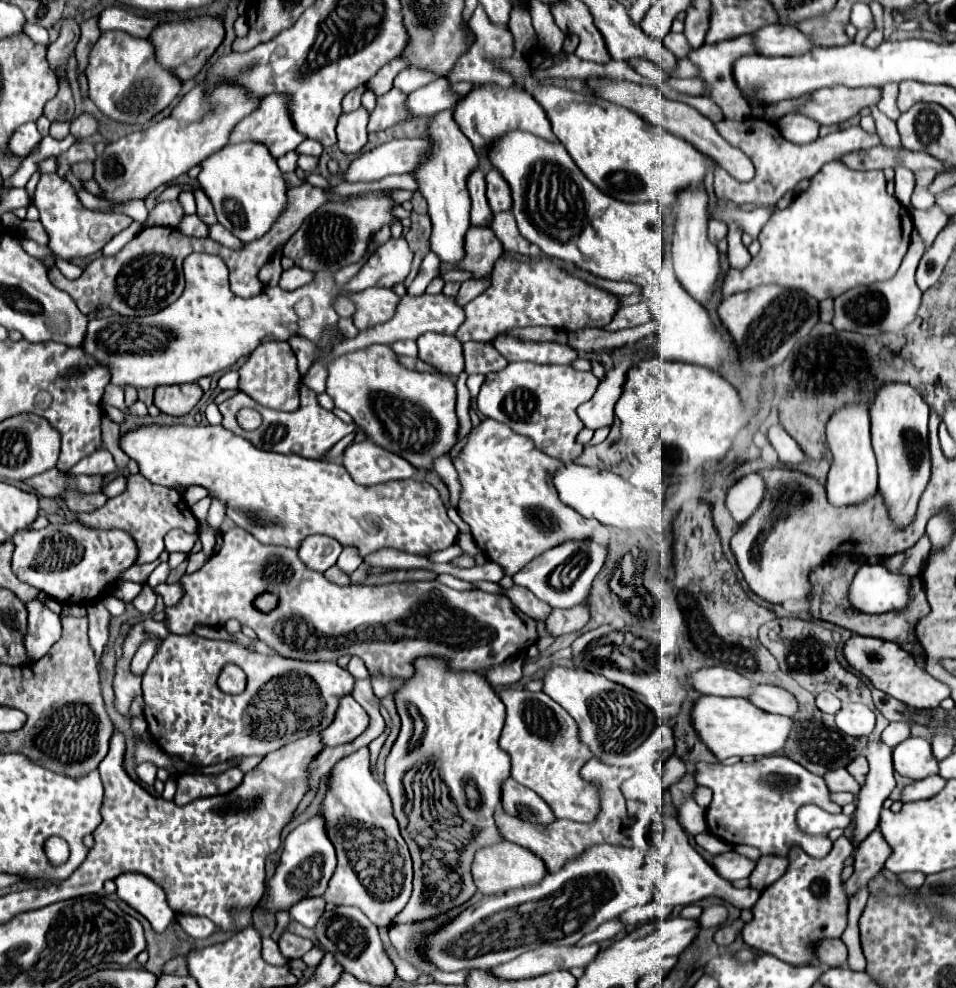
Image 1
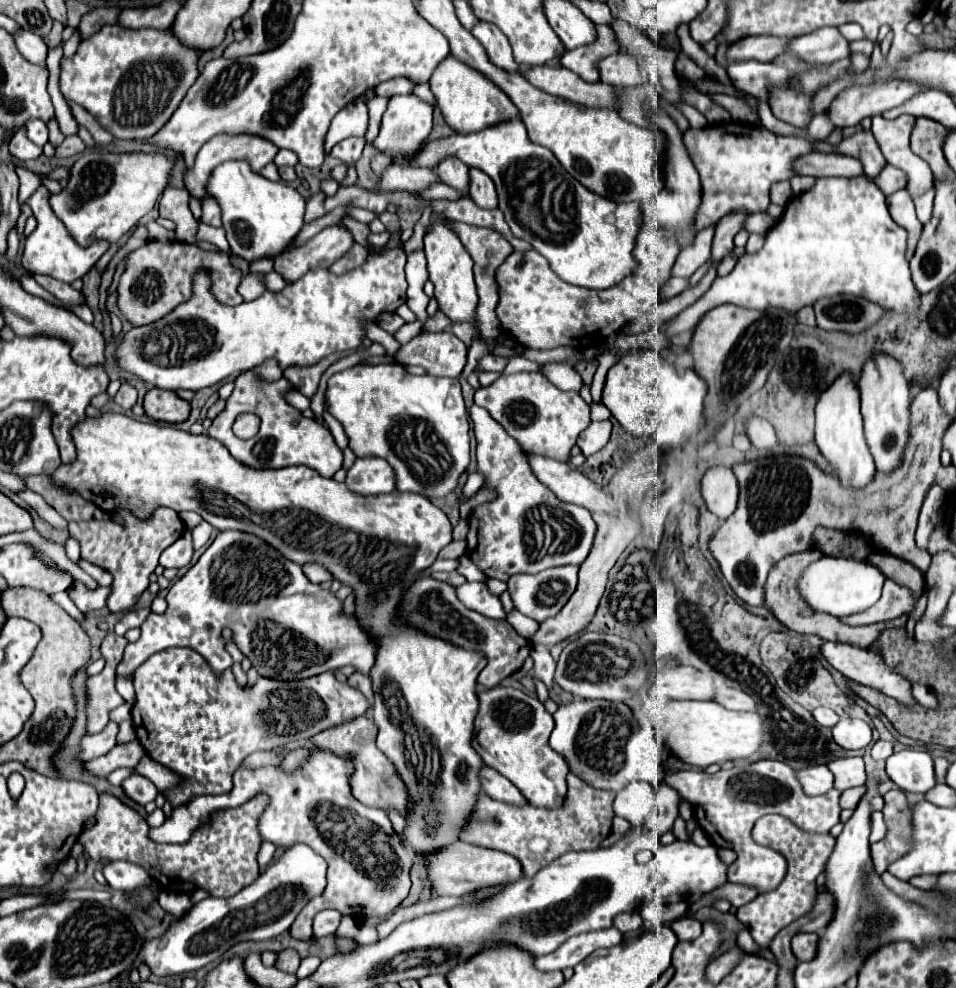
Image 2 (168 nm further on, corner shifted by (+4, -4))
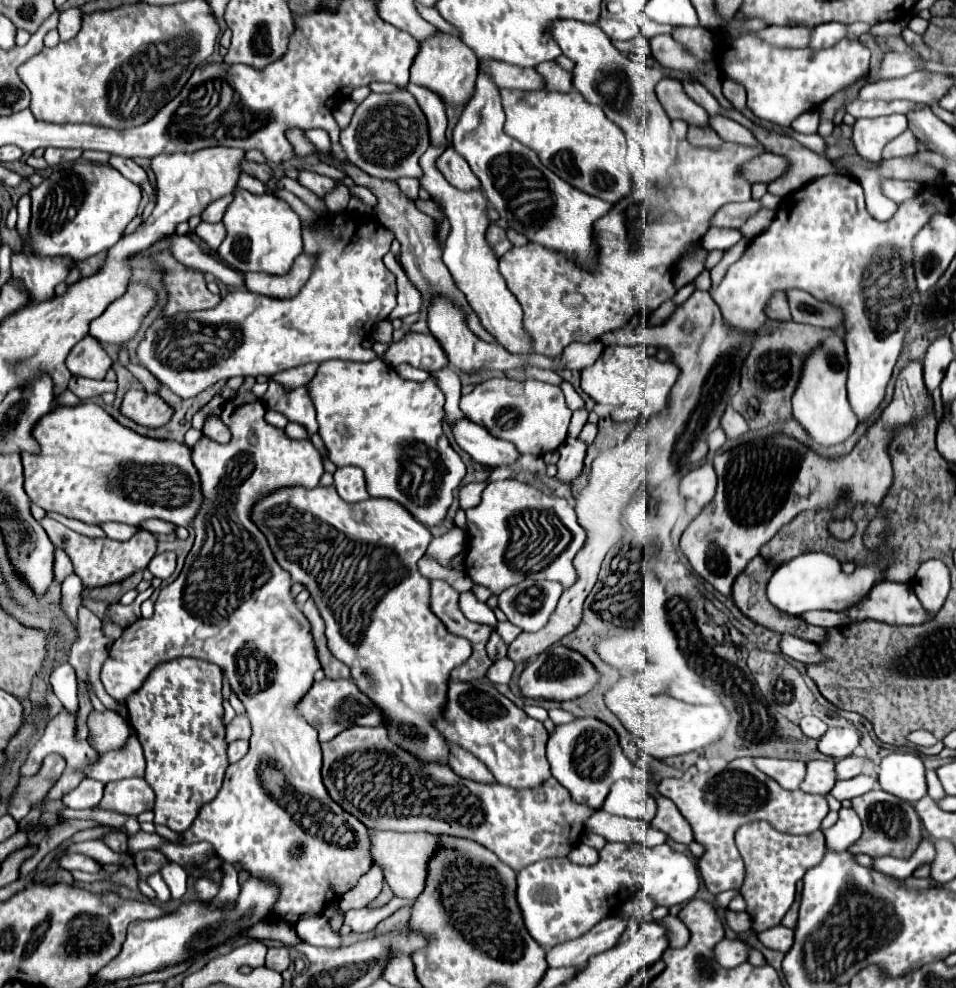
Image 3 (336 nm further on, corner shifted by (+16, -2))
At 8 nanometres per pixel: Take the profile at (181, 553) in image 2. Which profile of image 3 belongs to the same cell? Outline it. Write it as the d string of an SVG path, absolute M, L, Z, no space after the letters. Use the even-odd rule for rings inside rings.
M166 551L166 553L160 553L160 555L152 557L148 569L150 569L150 573L152 573L154 577L158 577L158 579L168 579L168 577L174 573L174 569L176 569L176 553Z

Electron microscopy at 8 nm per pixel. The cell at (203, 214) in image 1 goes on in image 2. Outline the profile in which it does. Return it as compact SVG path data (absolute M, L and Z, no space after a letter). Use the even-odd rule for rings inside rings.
M204 197L200 201L200 207L202 207L200 221L208 223L212 227L220 227L222 225L222 221L220 221L220 207L218 207L218 203L212 197Z

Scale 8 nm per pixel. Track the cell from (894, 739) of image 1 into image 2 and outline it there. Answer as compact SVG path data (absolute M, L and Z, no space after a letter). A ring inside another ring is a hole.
M878 739L872 747L872 759L876 759L876 761L888 759L892 753L894 753L894 745L890 741L884 741L884 739Z

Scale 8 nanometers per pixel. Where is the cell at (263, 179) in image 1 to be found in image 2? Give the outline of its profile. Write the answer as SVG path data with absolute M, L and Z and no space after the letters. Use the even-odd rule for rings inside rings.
M230 159L218 165L206 183L206 191L220 205L222 227L226 229L230 251L246 261L282 253L304 225L304 197L296 189L280 181L274 183L252 171L248 161Z

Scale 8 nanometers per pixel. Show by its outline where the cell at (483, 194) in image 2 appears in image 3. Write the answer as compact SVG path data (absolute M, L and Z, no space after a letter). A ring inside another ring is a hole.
M450 145L448 149L436 159L436 169L444 175L444 179L460 189L460 191L470 191L470 189L478 189L480 181L476 181L472 169L468 169L468 163L464 161L464 157L460 157Z

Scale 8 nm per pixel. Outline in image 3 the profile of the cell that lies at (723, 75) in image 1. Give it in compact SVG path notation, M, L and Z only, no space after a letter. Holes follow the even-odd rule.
M772 25L772 27L758 31L758 35L776 47L808 47L810 31L812 29L804 29L804 25L796 25L796 27Z

